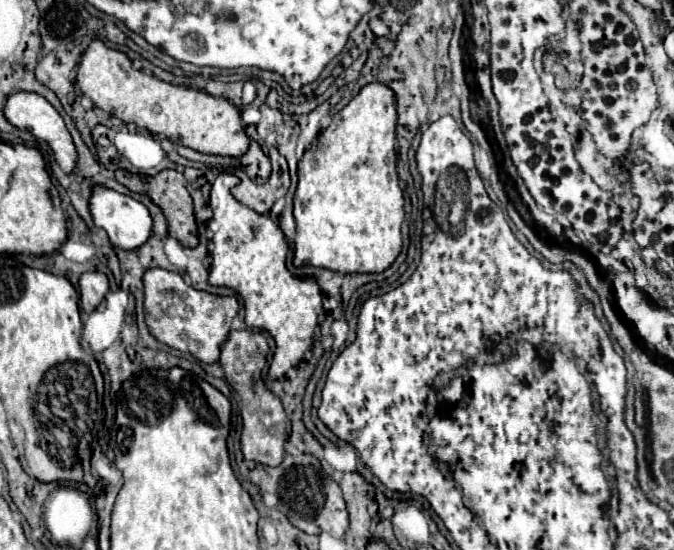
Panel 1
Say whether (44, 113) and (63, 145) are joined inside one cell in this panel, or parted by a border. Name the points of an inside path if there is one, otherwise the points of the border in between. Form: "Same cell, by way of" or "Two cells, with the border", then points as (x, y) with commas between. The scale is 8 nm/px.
Same cell, by way of (55, 131)

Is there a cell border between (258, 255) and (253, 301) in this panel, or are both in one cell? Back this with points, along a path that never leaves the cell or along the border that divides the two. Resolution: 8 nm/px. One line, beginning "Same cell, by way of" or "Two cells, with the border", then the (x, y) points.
Same cell, by way of (243, 285)

